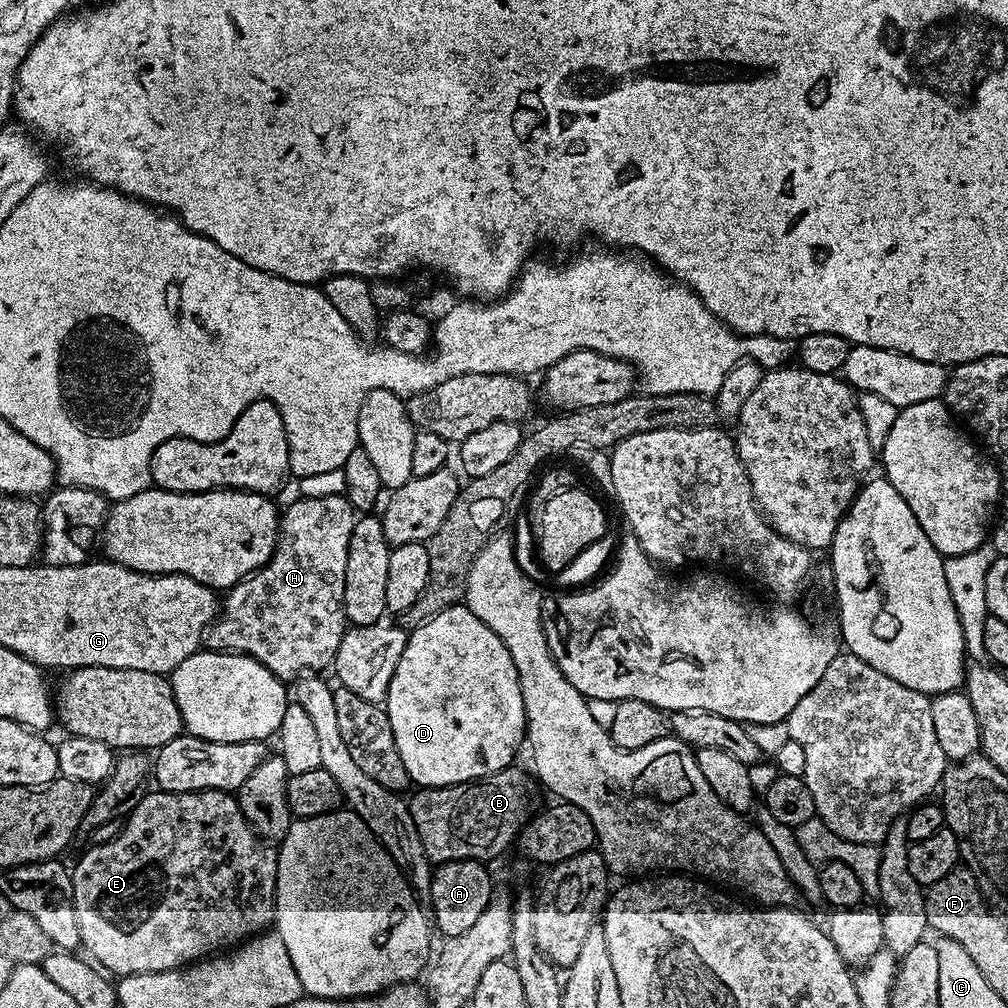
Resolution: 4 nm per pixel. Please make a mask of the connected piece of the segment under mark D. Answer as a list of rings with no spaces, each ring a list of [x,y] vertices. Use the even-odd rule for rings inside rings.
[[[463,603],[450,606],[442,610],[442,614],[430,618],[422,626],[411,629],[408,632],[408,641],[402,650],[402,658],[398,658],[398,666],[394,670],[394,678],[390,678],[388,687],[388,699],[386,711],[390,718],[390,730],[394,730],[394,742],[398,746],[398,754],[402,754],[402,766],[406,766],[406,774],[413,785],[420,788],[441,788],[451,784],[469,784],[472,780],[481,780],[495,772],[501,772],[503,768],[509,767],[516,756],[516,751],[522,748],[526,740],[526,710],[522,702],[522,686],[518,682],[518,674],[514,670],[514,658],[506,650],[502,638],[482,622]]]

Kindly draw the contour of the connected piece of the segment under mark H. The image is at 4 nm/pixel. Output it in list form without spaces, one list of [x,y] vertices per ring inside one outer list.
[[[345,495],[300,496],[288,509],[283,509],[276,549],[258,571],[243,576],[235,586],[223,593],[222,607],[206,633],[207,647],[213,652],[241,652],[262,662],[266,670],[285,682],[305,674],[323,673],[323,668],[335,661],[346,631],[346,554],[357,519],[358,513]]]

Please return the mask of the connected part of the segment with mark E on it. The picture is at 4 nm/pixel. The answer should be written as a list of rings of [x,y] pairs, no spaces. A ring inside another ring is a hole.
[[[181,792],[178,798],[173,800],[176,801],[169,806],[168,816],[140,816],[141,814],[136,814],[131,817],[132,848],[92,846],[89,852],[81,854],[76,868],[71,869],[74,906],[76,907],[83,951],[88,951],[87,955],[101,969],[107,970],[109,973],[116,972],[117,977],[146,974],[147,972],[165,972],[171,968],[182,968],[197,963],[213,954],[220,954],[235,945],[243,944],[245,940],[263,933],[276,918],[277,849],[261,840],[256,835],[256,831],[249,826],[238,806],[235,795],[230,792]]]

